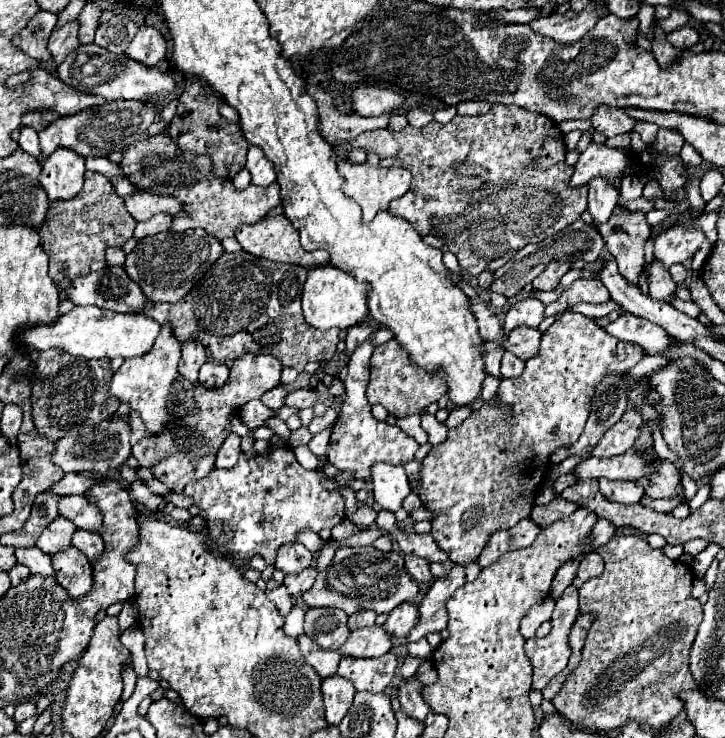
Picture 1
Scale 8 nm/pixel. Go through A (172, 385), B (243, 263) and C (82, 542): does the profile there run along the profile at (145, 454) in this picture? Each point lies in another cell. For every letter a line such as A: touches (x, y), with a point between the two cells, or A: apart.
A: touches (172, 420)
B: touches (261, 354)
C: apart

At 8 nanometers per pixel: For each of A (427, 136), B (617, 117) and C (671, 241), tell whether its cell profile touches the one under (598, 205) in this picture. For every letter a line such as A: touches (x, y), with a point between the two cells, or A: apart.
A: touches (587, 197)
B: apart
C: apart

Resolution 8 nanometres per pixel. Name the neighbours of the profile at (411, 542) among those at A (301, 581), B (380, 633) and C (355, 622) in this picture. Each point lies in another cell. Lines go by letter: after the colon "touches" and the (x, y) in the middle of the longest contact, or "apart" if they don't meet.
A: apart
B: apart
C: apart

